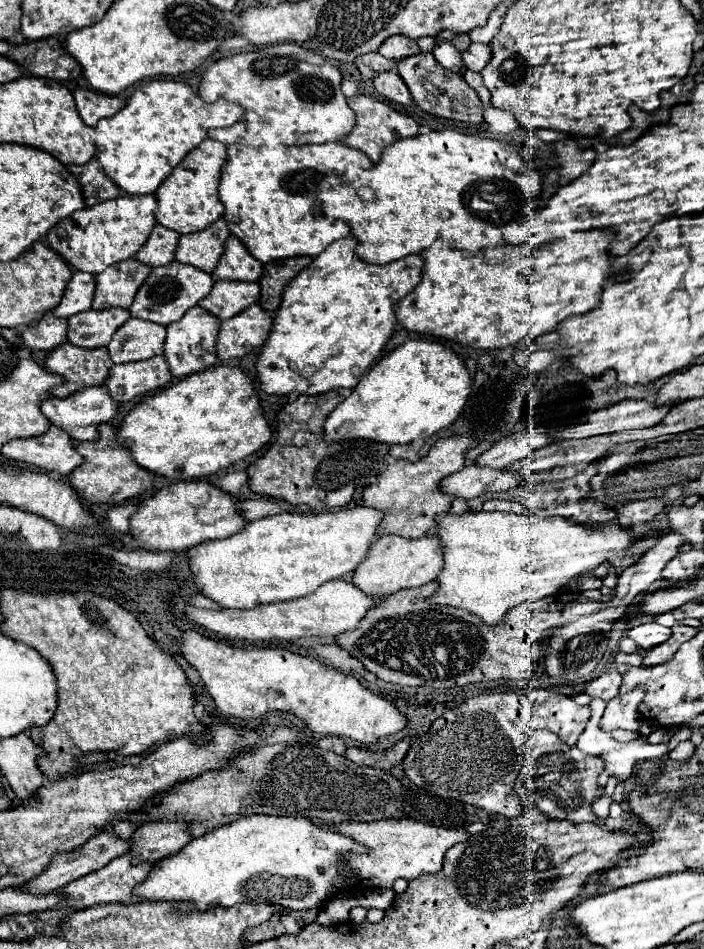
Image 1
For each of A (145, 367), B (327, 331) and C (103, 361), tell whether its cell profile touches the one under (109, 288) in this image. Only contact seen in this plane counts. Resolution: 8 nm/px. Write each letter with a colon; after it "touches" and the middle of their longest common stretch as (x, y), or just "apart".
A: apart
B: apart
C: apart

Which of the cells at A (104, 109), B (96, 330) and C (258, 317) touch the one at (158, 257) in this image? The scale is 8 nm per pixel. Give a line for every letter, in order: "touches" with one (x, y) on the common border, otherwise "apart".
A: apart
B: apart
C: apart

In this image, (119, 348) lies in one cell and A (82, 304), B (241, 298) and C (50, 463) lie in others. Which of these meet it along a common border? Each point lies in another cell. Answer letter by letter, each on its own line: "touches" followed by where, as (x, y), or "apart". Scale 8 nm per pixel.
A: apart
B: apart
C: apart

